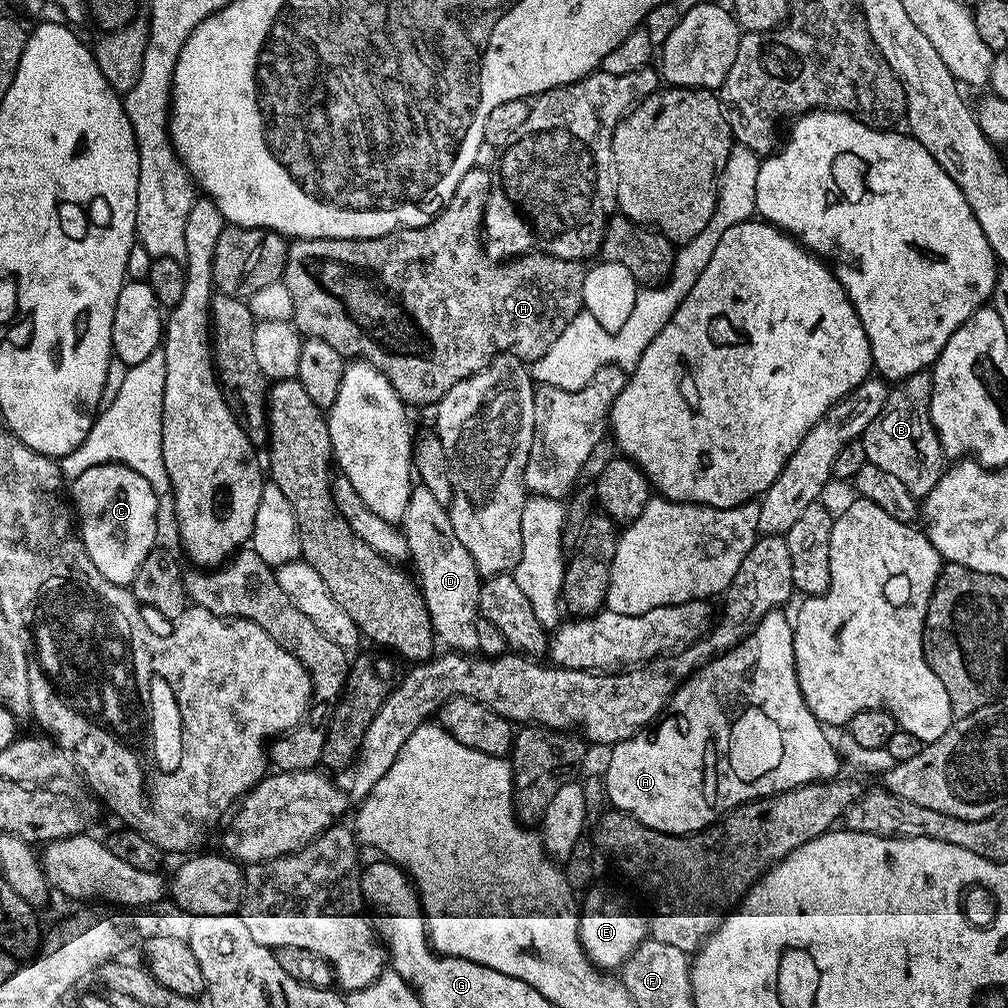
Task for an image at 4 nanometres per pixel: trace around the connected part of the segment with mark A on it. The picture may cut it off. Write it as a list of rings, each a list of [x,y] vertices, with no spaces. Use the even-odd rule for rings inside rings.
[[[777,610],[766,614],[758,622],[758,626],[753,632],[730,650],[720,653],[713,660],[708,661],[702,667],[697,668],[676,693],[668,700],[668,705],[660,713],[654,726],[642,728],[638,734],[634,734],[628,740],[615,745],[611,749],[612,757],[608,760],[608,769],[602,772],[602,792],[608,795],[608,800],[613,809],[617,812],[625,812],[633,816],[638,822],[650,826],[659,832],[669,832],[675,836],[685,836],[688,832],[701,832],[703,828],[709,828],[716,823],[718,814],[727,813],[739,804],[745,804],[747,800],[760,800],[764,796],[773,796],[779,792],[785,792],[791,788],[797,788],[803,784],[815,784],[817,782],[827,782],[837,775],[836,772],[842,765],[841,757],[838,755],[838,748],[832,745],[832,740],[827,736],[825,725],[806,706],[804,697],[805,689],[800,688],[800,676],[796,673],[798,661],[796,651],[792,645],[793,621],[787,611]]]

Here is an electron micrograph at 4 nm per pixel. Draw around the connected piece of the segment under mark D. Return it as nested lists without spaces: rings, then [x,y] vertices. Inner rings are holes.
[[[422,486],[413,487],[410,502],[404,511],[402,531],[408,540],[408,555],[416,563],[420,593],[424,595],[426,610],[432,619],[433,633],[445,649],[475,653],[478,649],[477,619],[480,616],[480,585],[482,577],[476,571],[474,558],[458,542],[454,526],[448,517],[445,504],[438,502],[430,490]]]

